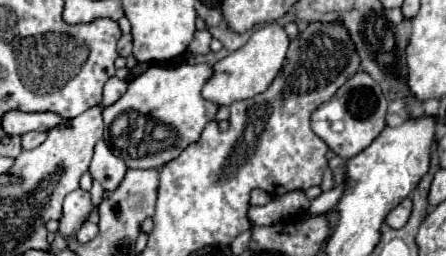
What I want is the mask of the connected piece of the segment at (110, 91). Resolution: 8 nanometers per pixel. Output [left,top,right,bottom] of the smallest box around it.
[101,77,127,107]

